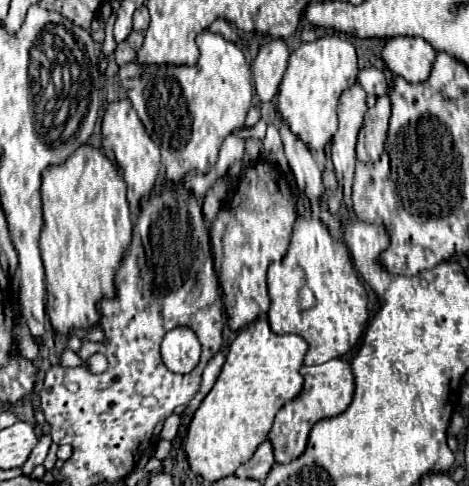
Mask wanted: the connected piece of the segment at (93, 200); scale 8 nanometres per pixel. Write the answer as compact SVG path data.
M86 143L84 147L78 147L64 163L52 165L52 167L48 167L42 173L42 205L44 205L44 229L42 229L42 235L40 235L40 251L42 251L42 261L44 261L44 267L46 267L46 295L48 295L48 317L50 317L50 323L56 329L56 333L70 333L72 329L92 327L100 319L100 315L96 311L98 299L114 297L114 273L116 273L116 269L120 265L120 259L122 259L122 255L128 249L132 239L132 221L130 211L128 211L128 201L126 201L124 179L116 171L114 163L98 147L92 147L92 145Z

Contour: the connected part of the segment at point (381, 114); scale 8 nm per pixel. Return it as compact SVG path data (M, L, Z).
M382 95L374 107L370 107L364 115L364 125L358 135L356 155L360 161L378 161L384 153L384 141L388 133L388 121L390 121L392 103L388 95Z

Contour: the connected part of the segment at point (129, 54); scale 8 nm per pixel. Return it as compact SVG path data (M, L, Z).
M124 41L124 43L120 43L120 45L116 47L114 57L116 57L116 63L122 67L122 65L126 65L126 63L130 63L130 61L136 59L136 51Z

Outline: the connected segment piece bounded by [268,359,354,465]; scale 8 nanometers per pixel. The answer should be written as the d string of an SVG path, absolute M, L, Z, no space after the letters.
M332 359L322 365L304 365L300 369L300 375L304 377L302 391L296 395L296 399L288 401L278 411L274 425L268 433L268 441L272 443L272 449L274 449L274 465L290 463L292 459L298 459L308 445L308 435L314 423L346 411L354 395L354 375L352 375L350 365L342 359Z

